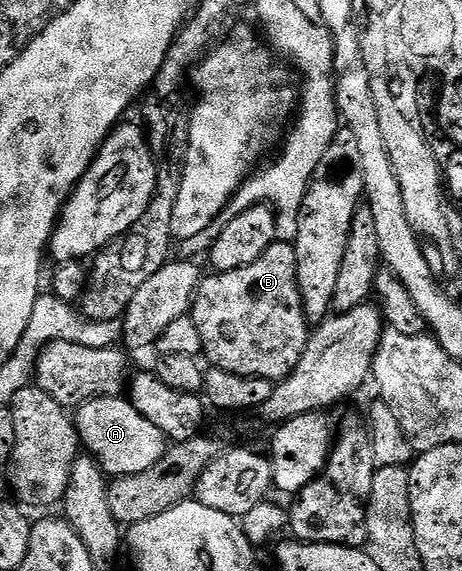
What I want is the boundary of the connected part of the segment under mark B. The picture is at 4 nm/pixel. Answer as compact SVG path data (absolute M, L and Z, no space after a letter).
M277 239L265 251L265 255L261 255L261 259L253 259L249 267L237 267L237 271L228 273L212 272L210 276L204 276L200 280L189 314L201 335L202 356L205 361L207 357L206 364L233 375L260 377L276 383L283 381L295 370L297 363L301 363L301 355L305 355L309 336L309 322L303 313L297 287L297 255L294 244Z

